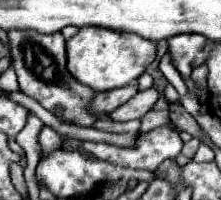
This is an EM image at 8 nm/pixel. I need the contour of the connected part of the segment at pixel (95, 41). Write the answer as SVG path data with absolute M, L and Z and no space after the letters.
M84 26L66 42L68 70L78 80L90 86L94 92L106 92L132 84L146 66L156 60L156 42L146 40L134 32L118 32L100 26Z

